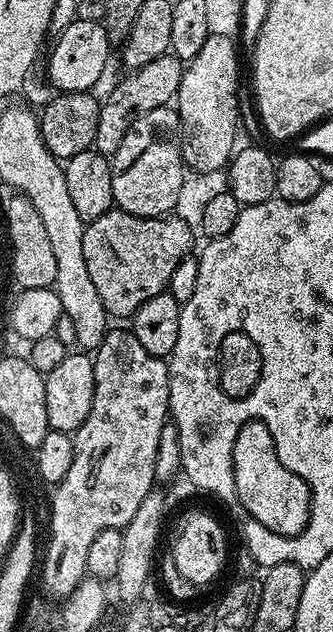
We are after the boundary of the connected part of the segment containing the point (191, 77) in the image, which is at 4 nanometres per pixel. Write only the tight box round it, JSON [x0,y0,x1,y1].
[174,34,240,175]

